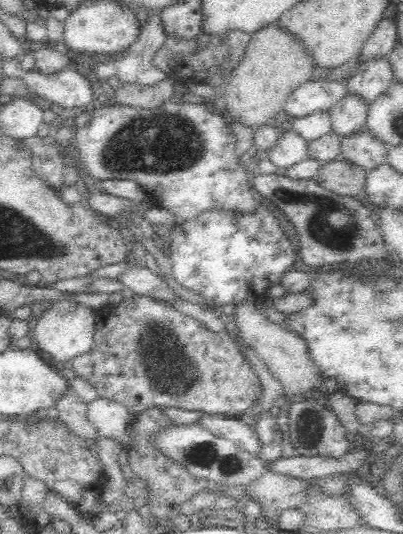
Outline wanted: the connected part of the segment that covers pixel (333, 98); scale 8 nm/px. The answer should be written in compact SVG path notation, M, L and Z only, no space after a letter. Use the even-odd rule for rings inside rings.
M307 79L297 85L287 95L287 99L283 101L283 111L292 119L303 117L317 111L317 109L330 109L330 107L341 99L341 95L345 95L347 91L344 79L317 79L315 81Z

